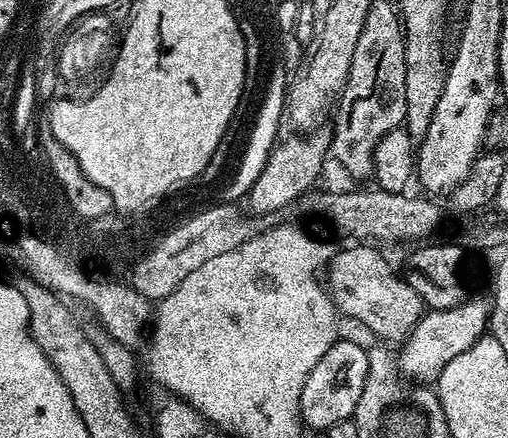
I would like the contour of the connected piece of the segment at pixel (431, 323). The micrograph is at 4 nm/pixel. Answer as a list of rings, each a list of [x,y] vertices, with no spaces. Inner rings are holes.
[[[486,295],[474,296],[464,300],[462,304],[440,312],[424,311],[423,317],[413,326],[413,330],[407,335],[407,339],[402,341],[397,352],[399,370],[408,380],[428,386],[434,385],[447,363],[457,358],[457,354],[469,350],[469,346],[473,346],[473,342],[480,340],[488,331],[492,301]]]

